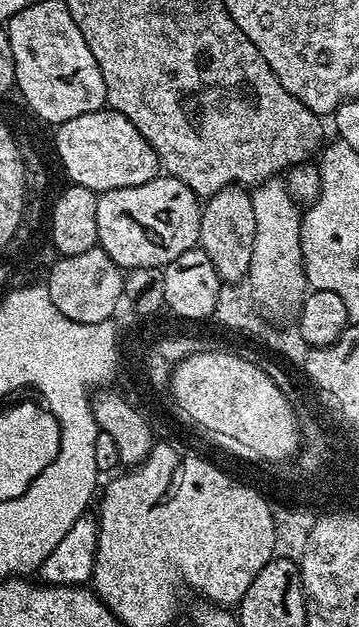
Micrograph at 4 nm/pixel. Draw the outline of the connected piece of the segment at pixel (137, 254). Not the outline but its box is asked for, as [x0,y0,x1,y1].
[96,173,202,269]

